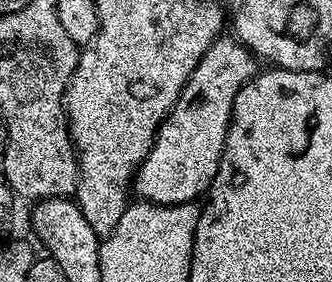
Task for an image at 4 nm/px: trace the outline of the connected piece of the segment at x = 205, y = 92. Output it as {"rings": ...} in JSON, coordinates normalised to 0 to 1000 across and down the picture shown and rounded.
{"rings":[[[660,128],[633,160],[627,184],[590,227],[572,280],[554,298],[530,369],[512,387],[509,411],[491,426],[446,553],[404,624],[401,670],[419,706],[467,716],[485,730],[527,730],[605,706],[630,677],[639,638],[663,596],[669,528],[681,507],[681,472],[693,450],[699,369],[711,326],[723,326],[729,301],[753,287],[768,262],[780,259],[780,248],[783,234],[765,195],[714,135]]]}

